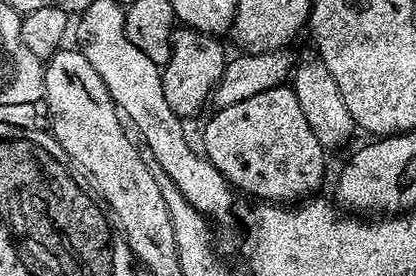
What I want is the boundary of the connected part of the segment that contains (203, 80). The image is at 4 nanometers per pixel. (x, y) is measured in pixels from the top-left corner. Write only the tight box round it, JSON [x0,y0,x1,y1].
[162,28,228,120]

